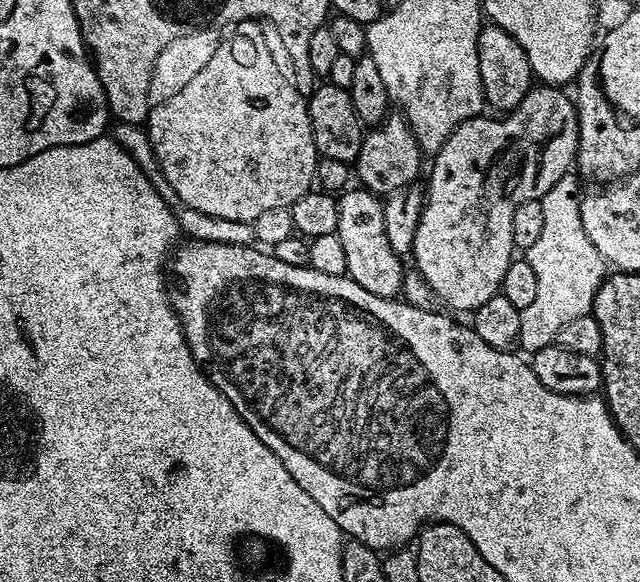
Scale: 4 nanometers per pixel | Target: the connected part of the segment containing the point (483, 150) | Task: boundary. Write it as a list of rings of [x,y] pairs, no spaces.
[[[537,84],[528,90],[528,93],[522,99],[522,103],[518,103],[518,107],[511,110],[507,115],[481,115],[473,117],[470,121],[464,121],[456,126],[456,129],[446,139],[446,143],[434,154],[436,161],[432,165],[432,174],[428,177],[428,187],[423,194],[423,209],[420,218],[417,221],[416,230],[414,231],[413,247],[410,252],[414,267],[426,279],[426,283],[430,285],[440,296],[441,302],[449,310],[452,309],[468,309],[474,311],[478,307],[482,307],[482,303],[486,303],[486,299],[497,296],[501,292],[500,284],[506,275],[506,267],[510,267],[510,263],[514,260],[514,246],[512,244],[512,220],[514,219],[514,211],[518,207],[522,207],[522,203],[530,203],[538,201],[546,195],[546,191],[550,191],[550,187],[554,187],[554,183],[558,183],[558,179],[562,179],[562,175],[566,175],[576,164],[576,152],[578,151],[578,119],[576,118],[576,103],[571,96],[568,97],[557,86]]]

